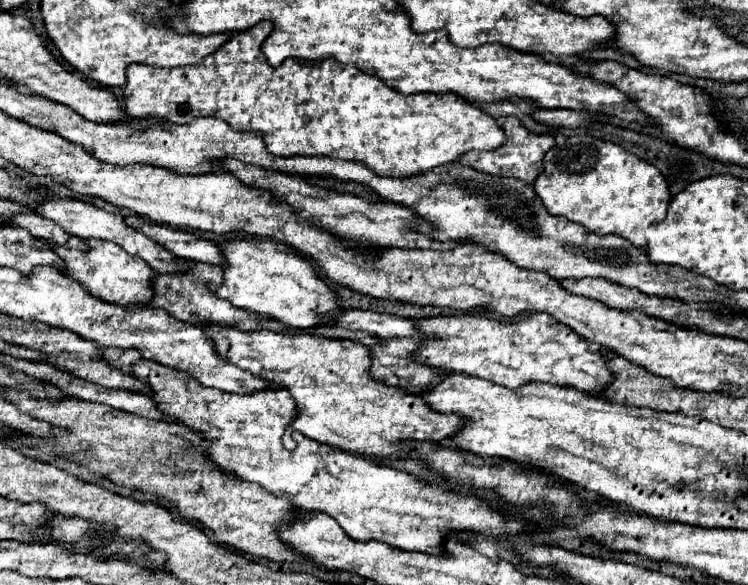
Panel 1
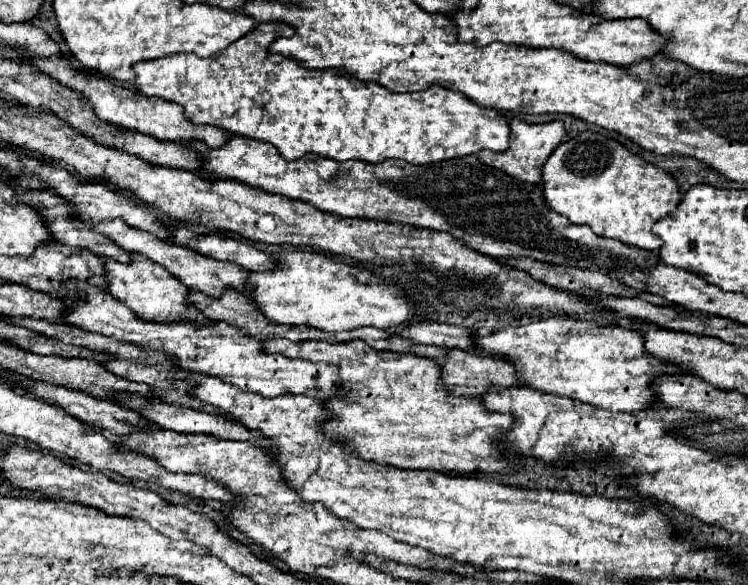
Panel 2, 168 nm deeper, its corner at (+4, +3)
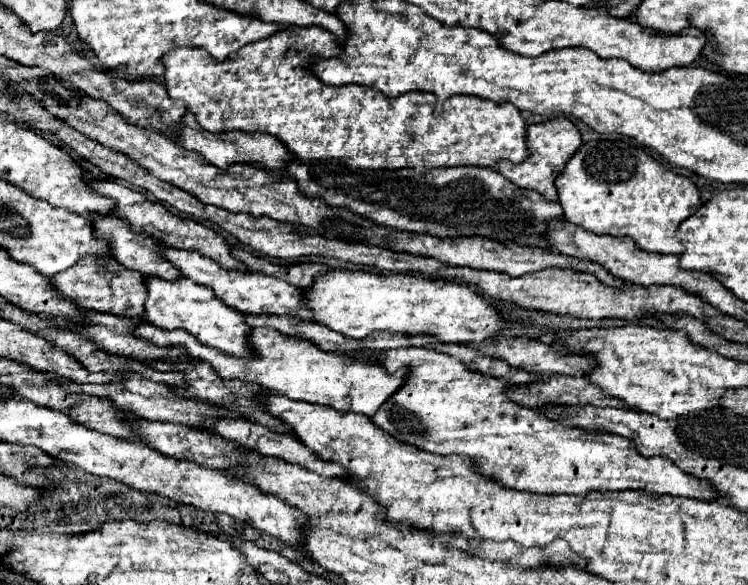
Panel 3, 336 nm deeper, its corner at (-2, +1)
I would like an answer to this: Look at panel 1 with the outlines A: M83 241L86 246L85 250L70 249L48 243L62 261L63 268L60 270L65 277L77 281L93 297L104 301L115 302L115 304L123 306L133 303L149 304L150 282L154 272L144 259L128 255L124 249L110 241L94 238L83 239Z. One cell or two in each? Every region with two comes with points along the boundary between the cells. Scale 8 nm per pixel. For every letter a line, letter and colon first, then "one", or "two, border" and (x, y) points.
A: one

